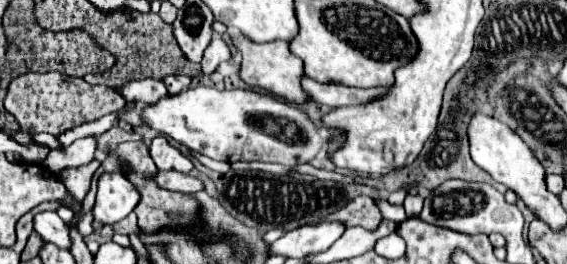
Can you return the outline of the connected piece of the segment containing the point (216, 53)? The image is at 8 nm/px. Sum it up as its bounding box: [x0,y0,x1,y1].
[201,37,231,75]

